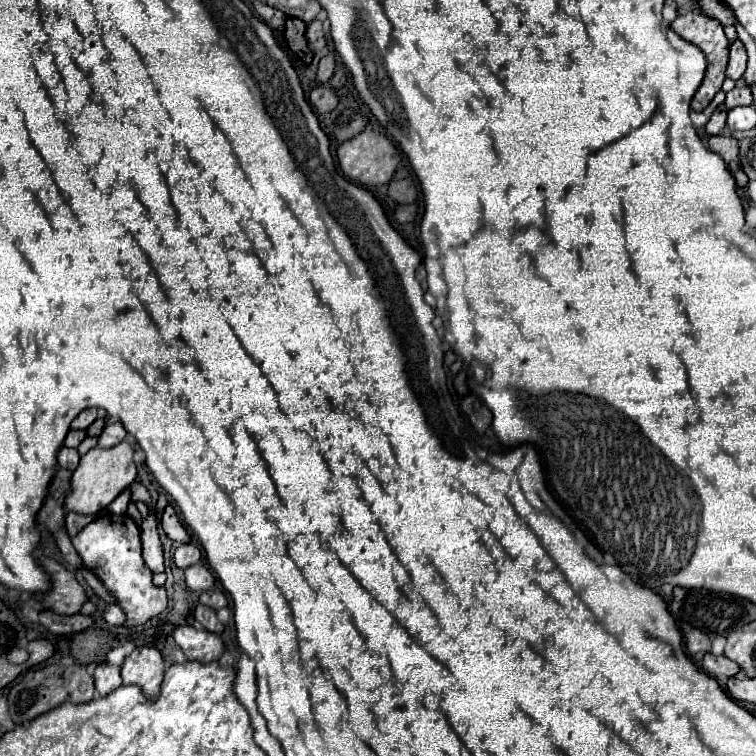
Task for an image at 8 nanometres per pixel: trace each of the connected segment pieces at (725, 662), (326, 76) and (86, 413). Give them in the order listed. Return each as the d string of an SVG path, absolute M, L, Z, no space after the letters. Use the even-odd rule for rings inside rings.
M706 654L704 660L702 660L702 668L704 672L712 674L712 676L718 676L718 674L724 674L724 676L736 676L740 672L740 668L728 660L726 656L714 656L714 654Z
M334 54L324 56L324 58L320 60L320 64L318 64L318 76L316 76L316 80L318 80L320 84L328 84L328 80L334 76L334 66L336 66Z
M86 408L86 410L82 410L76 418L74 418L74 422L72 422L72 428L78 428L78 430L86 430L94 420L96 420L96 408Z

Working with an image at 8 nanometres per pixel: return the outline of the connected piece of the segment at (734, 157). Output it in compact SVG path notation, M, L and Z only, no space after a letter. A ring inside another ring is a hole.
M712 136L708 142L710 152L722 156L722 160L732 166L738 162L738 140L728 138L728 136Z

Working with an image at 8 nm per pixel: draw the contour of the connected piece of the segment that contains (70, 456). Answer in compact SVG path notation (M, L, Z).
M60 448L58 452L58 464L60 468L66 468L66 470L76 470L78 468L78 460L80 460L80 454L78 450L74 448Z

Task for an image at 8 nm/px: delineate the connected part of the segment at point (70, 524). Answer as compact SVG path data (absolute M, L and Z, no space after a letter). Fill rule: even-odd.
M68 512L66 516L66 528L68 528L68 534L70 536L76 536L76 532L80 532L86 524L90 524L92 520L96 520L96 514L94 516L82 516L82 514L76 514L76 512Z

